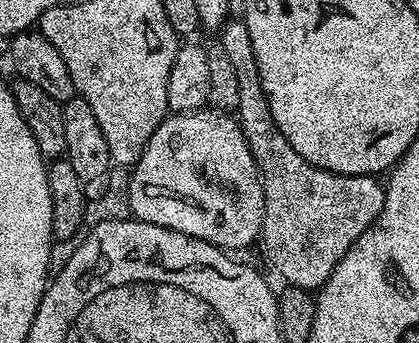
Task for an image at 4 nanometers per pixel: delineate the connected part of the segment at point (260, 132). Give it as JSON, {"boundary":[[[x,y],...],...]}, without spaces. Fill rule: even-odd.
{"boundary":[[[239,18],[228,19],[218,33],[217,42],[225,50],[237,77],[238,97],[234,111],[239,128],[245,134],[245,142],[255,159],[265,194],[261,245],[267,251],[272,266],[287,279],[286,283],[290,287],[318,290],[333,274],[337,262],[345,258],[349,246],[353,246],[353,242],[357,242],[357,238],[361,238],[361,234],[365,234],[365,230],[369,230],[371,223],[381,214],[387,197],[384,185],[373,176],[333,174],[305,162],[305,158],[301,158],[301,154],[297,154],[297,150],[285,142],[285,134],[281,134],[281,130],[277,130],[277,122],[273,122],[273,110],[269,110],[269,98],[265,98],[261,74],[257,74],[257,58],[253,58],[253,42],[249,39],[247,25]]]}

